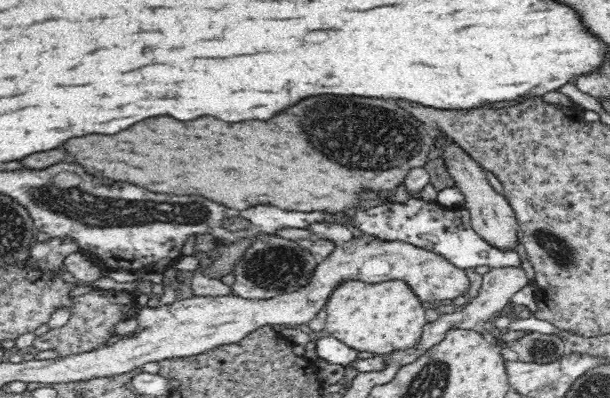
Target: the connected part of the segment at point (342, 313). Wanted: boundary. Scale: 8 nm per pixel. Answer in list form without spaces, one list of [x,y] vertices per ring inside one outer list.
[[[346,280],[337,285],[325,303],[327,313],[325,331],[342,343],[358,351],[386,355],[417,345],[426,322],[425,309],[404,280],[388,280],[381,284],[367,284]]]

